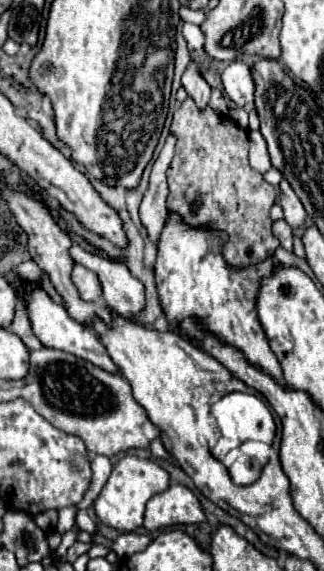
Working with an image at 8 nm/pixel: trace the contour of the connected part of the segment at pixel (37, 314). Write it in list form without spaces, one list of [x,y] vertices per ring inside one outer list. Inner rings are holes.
[[[34,284],[32,286],[26,286],[24,288],[24,298],[28,300],[28,318],[32,322],[32,330],[34,330],[34,334],[38,336],[38,340],[44,346],[58,348],[58,350],[64,350],[68,354],[74,354],[74,356],[78,356],[82,360],[92,362],[94,366],[98,366],[98,368],[102,368],[106,372],[112,372],[112,374],[118,372],[118,366],[108,356],[108,352],[106,352],[104,344],[100,342],[100,338],[88,326],[82,326],[76,320],[72,320],[66,314],[66,310],[60,304],[52,302],[52,298],[40,286],[34,286]]]

